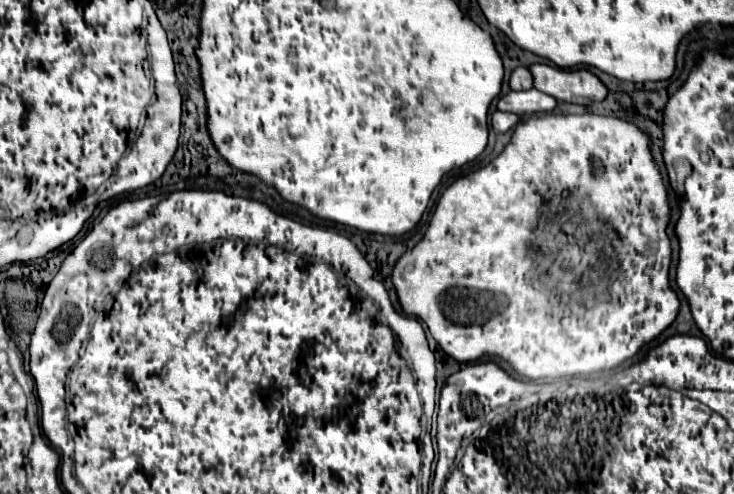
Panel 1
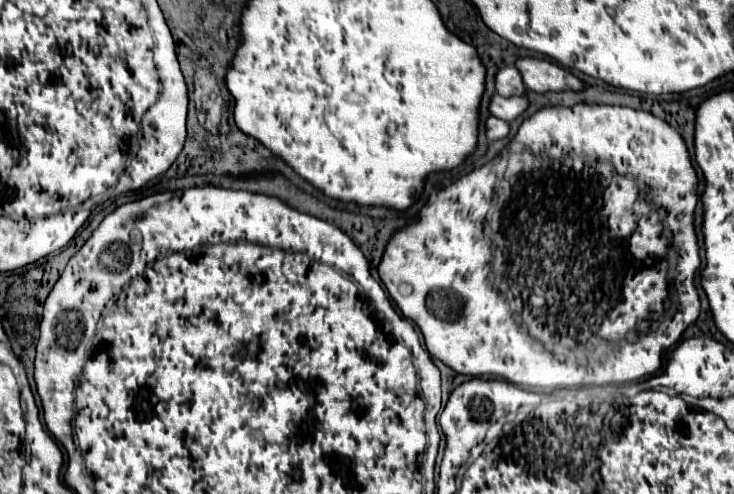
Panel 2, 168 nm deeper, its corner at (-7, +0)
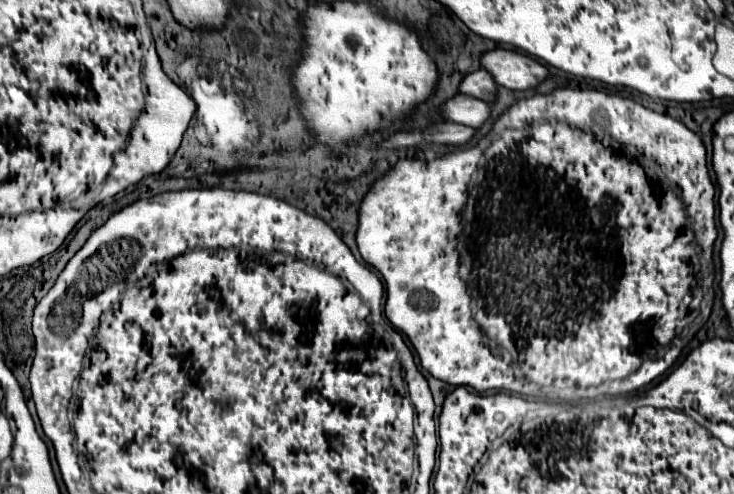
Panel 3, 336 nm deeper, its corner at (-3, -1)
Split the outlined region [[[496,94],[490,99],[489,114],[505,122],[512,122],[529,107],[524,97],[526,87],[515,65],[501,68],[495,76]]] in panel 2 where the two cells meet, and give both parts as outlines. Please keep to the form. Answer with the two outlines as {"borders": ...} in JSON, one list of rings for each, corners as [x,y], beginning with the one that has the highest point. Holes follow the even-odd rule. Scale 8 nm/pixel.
{"borders":[[[[515,65],[503,67],[497,72],[495,76],[495,90],[499,96],[504,98],[524,96],[526,87]]],[[[497,93],[490,99],[489,114],[505,122],[512,122],[523,115],[529,107],[529,101],[524,96],[511,96],[504,98]]]]}

